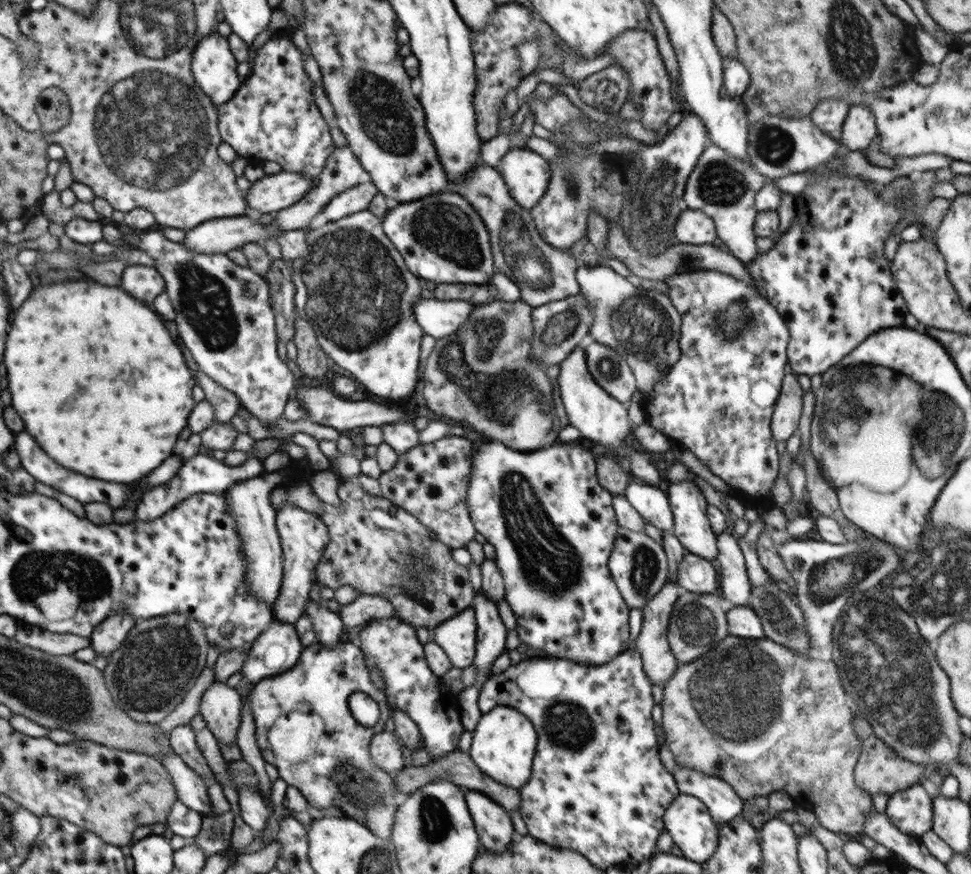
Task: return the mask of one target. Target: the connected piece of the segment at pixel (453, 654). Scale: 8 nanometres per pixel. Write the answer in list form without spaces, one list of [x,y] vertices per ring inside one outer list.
[[[471,607],[445,620],[434,629],[434,640],[456,668],[473,664],[477,643],[475,610]]]

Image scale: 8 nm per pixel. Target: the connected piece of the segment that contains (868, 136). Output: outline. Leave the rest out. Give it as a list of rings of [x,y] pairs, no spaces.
[[[864,105],[850,106],[840,136],[841,144],[850,151],[865,152],[876,136],[879,133],[869,108]]]

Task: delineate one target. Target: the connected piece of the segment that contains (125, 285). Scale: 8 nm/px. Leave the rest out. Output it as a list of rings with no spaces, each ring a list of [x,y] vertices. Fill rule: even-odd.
[[[129,265],[123,270],[121,287],[128,294],[134,294],[134,298],[152,304],[165,291],[165,280],[154,267]]]

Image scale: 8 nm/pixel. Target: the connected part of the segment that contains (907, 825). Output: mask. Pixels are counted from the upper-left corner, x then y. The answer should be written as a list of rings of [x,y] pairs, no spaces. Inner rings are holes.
[[[915,784],[889,795],[885,813],[897,829],[918,838],[933,827],[933,796]]]

